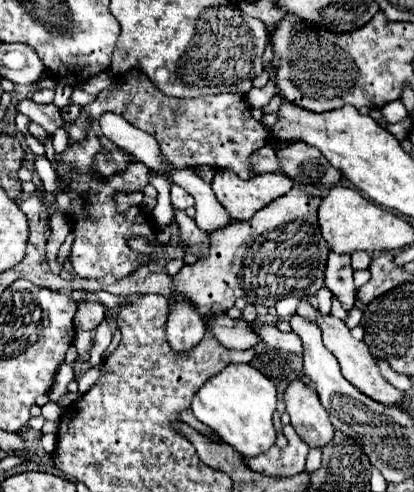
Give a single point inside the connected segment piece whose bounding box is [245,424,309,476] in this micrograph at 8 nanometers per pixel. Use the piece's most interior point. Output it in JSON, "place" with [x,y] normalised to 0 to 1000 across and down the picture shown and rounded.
{"place":[703,935]}

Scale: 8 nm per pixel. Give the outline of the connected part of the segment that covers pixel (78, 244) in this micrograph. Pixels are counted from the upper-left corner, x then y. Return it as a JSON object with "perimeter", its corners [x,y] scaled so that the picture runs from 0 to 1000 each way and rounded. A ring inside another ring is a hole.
{"perimeter":[[[196,285],[196,289],[176,289],[157,301],[152,313],[133,317],[138,333],[167,333],[171,350],[147,354],[138,350],[138,390],[114,390],[114,386],[89,386],[89,398],[109,411],[109,419],[118,427],[138,423],[138,394],[152,390],[171,402],[171,419],[167,419],[167,435],[162,447],[171,451],[171,472],[176,472],[176,504],[171,504],[171,520],[167,520],[167,537],[176,545],[176,553],[196,565],[249,565],[258,557],[268,557],[273,565],[292,569],[302,565],[312,553],[331,549],[345,537],[374,533],[384,524],[399,520],[408,496],[394,496],[379,488],[374,480],[374,459],[365,451],[360,439],[345,439],[341,419],[312,419],[307,431],[287,431],[283,427],[283,411],[278,398],[287,390],[326,390],[326,386],[345,386],[360,374],[365,350],[355,337],[345,337],[341,329],[321,325],[307,333],[302,350],[273,354],[263,362],[254,358],[234,358],[225,350],[225,329],[229,317],[239,309],[239,297],[225,293],[220,285]],[[341,480],[350,484],[365,500],[370,500],[370,516],[345,520],[326,508],[312,504],[312,488]]]}

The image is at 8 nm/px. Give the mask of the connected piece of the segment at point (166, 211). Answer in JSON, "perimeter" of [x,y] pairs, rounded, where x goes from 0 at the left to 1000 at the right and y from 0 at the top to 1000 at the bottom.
{"perimeter":[[[384,362],[384,366],[365,366],[365,374],[379,382],[379,419],[365,427],[379,459],[408,459],[418,451],[418,419],[408,411],[408,378],[403,366]]]}

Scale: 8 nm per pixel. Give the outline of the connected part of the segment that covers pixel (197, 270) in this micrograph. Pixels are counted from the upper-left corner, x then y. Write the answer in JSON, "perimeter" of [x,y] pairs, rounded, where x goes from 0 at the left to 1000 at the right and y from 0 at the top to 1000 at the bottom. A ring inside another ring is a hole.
{"perimeter":[[[698,386],[688,398],[616,431],[606,447],[563,447],[548,463],[505,472],[505,516],[471,537],[452,537],[423,561],[423,593],[447,598],[481,626],[486,642],[534,638],[558,626],[572,606],[650,626],[688,602],[761,602],[780,581],[795,512],[771,472],[771,415],[771,402],[727,386]]]}

